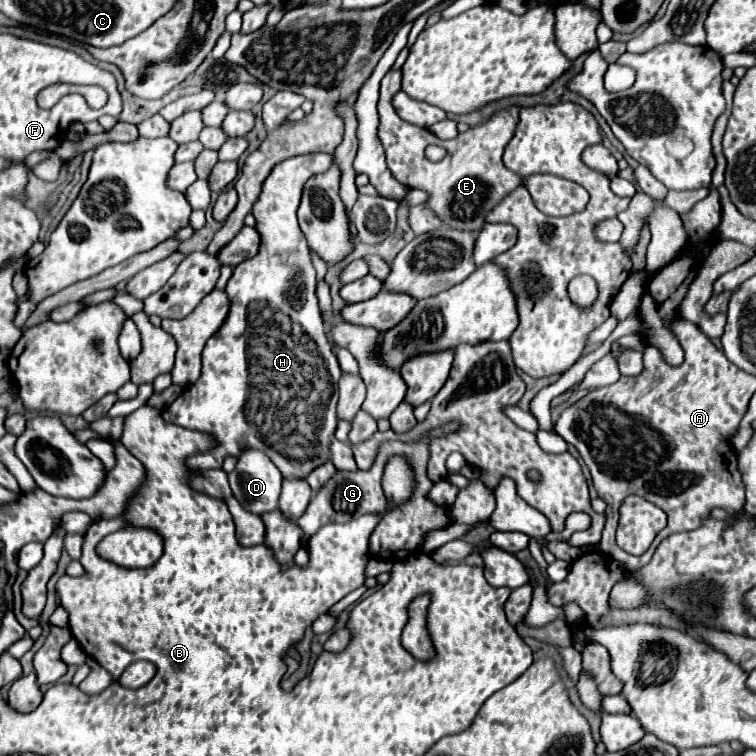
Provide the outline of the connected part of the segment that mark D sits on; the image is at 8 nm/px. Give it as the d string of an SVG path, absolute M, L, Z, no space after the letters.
M244 451L228 481L232 495L246 511L264 515L278 507L282 475L262 451Z

